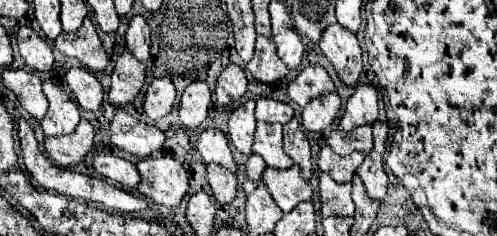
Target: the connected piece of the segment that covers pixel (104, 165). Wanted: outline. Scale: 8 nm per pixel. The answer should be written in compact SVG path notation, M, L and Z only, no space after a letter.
M95 154L93 158L93 168L109 182L123 184L129 188L135 188L139 182L139 174L133 162L113 156L113 154Z

